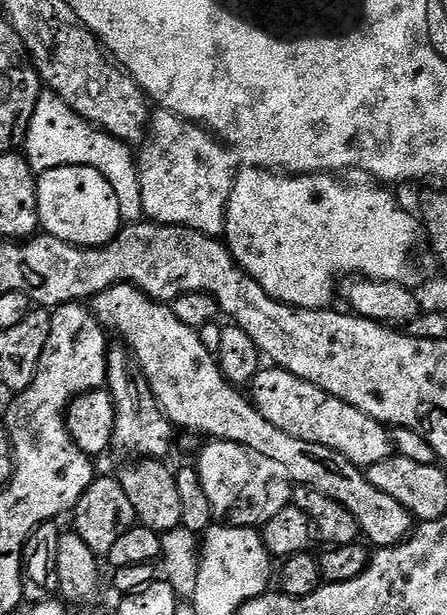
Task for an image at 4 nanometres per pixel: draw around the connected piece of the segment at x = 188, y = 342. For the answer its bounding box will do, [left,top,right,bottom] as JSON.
[89,283,412,548]

